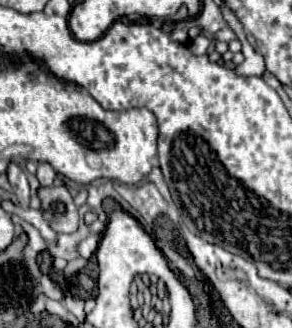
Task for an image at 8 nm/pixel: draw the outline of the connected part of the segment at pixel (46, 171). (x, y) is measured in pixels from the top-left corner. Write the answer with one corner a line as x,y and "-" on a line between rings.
38,163
38,173
36,173
40,185
52,185
54,179
56,179
56,173
52,169
52,165
46,165
46,163

